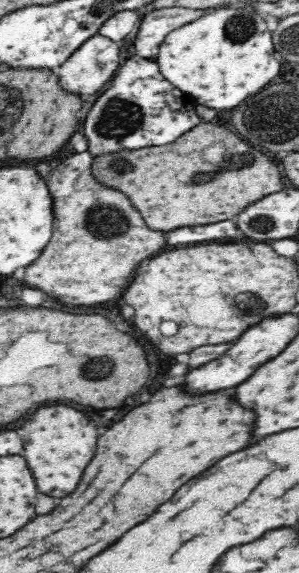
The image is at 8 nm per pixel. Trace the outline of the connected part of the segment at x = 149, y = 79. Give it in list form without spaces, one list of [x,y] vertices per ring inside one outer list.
[[[132,56],[116,71],[86,116],[84,136],[88,143],[87,152],[95,157],[125,149],[173,143],[201,123],[195,113],[197,103],[187,101],[189,97],[163,77],[156,61]]]

